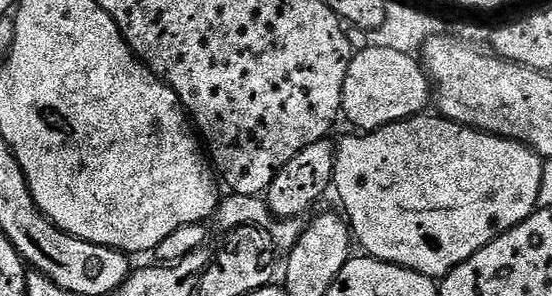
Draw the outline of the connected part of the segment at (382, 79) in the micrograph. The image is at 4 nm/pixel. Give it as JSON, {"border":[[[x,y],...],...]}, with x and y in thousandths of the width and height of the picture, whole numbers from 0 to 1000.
{"border":[[[683,152],[663,159],[658,172],[643,169],[636,182],[630,247],[623,260],[618,368],[623,402],[641,426],[636,432],[656,449],[679,443],[683,429],[763,389],[781,348],[783,270],[752,189]]]}

